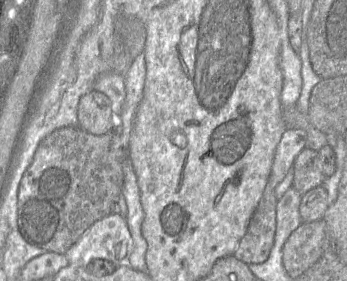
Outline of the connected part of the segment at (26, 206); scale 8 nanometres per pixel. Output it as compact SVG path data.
M78 127L62 128L47 137L38 147L19 186L18 227L23 238L38 248L66 255L96 221L116 212L116 204L123 189L125 158L126 148L121 145L117 128L101 136L92 135Z

